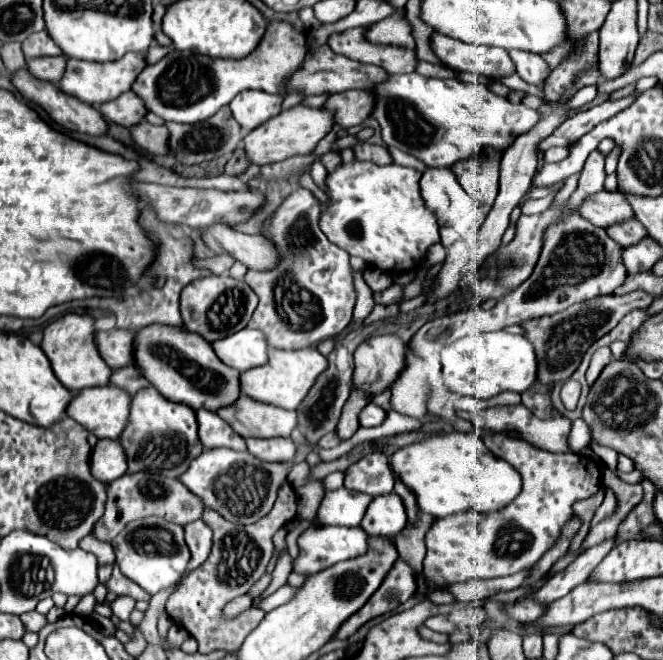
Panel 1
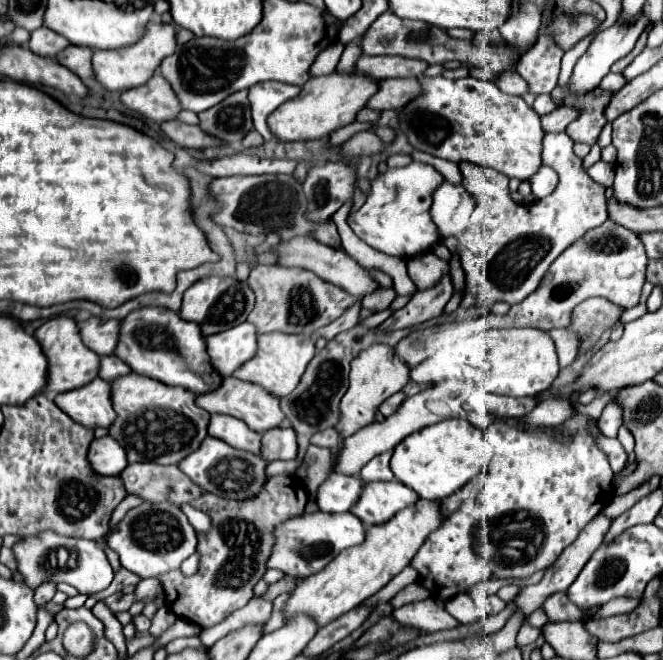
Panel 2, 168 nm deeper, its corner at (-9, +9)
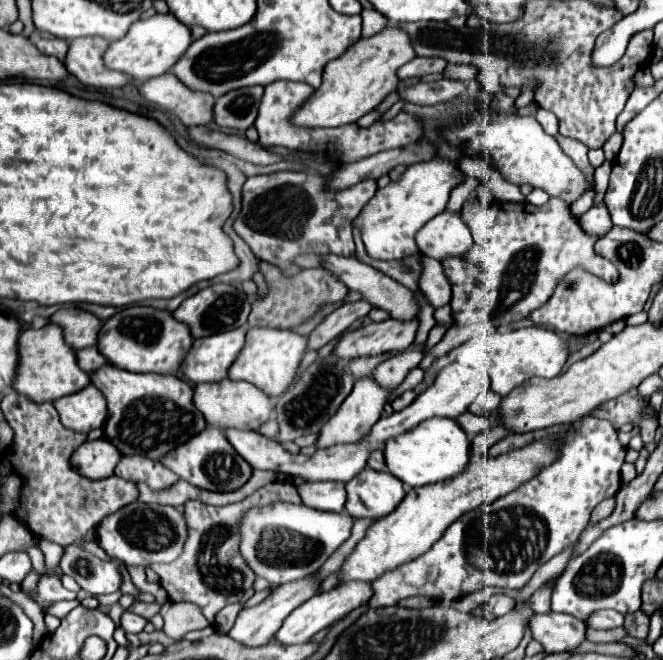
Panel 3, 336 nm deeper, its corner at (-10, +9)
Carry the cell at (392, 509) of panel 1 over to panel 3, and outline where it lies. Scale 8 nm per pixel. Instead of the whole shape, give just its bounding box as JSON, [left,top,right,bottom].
[346,467,406,519]

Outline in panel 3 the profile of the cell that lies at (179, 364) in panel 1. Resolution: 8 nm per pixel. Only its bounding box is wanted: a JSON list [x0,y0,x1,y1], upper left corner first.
[98,307,194,379]

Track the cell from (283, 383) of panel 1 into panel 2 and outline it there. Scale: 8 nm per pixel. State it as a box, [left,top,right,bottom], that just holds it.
[233,333,315,397]

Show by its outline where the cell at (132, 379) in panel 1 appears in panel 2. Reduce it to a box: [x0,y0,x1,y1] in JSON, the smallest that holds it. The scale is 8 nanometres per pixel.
[99,355,131,381]

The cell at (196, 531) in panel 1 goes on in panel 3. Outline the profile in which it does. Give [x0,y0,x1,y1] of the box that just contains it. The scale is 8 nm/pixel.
[120,611,148,633]

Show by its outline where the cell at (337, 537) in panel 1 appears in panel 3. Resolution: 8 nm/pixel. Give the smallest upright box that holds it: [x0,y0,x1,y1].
[240,503,354,585]

